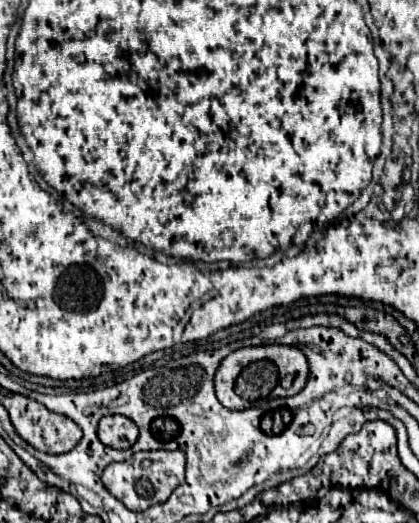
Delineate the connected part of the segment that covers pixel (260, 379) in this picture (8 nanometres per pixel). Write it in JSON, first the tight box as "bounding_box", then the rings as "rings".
{"bounding_box":[214,344,310,410],"rings":[[[266,344],[266,346],[238,348],[236,352],[228,354],[216,372],[214,384],[218,398],[226,408],[244,410],[244,408],[260,408],[272,398],[298,394],[306,386],[308,376],[310,376],[310,366],[306,354],[300,348]]]}

